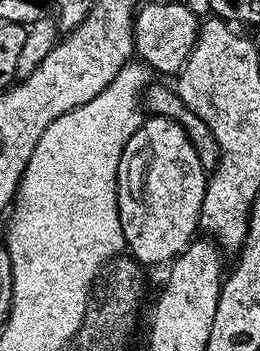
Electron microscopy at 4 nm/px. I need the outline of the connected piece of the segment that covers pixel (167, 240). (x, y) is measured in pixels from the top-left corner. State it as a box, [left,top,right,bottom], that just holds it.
[116,115,209,266]

